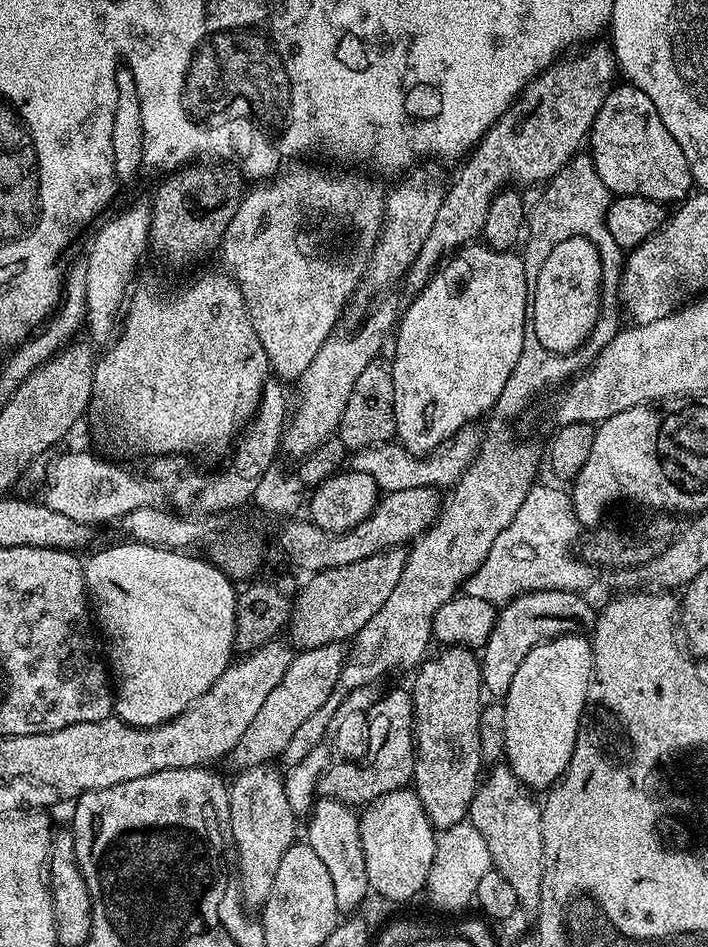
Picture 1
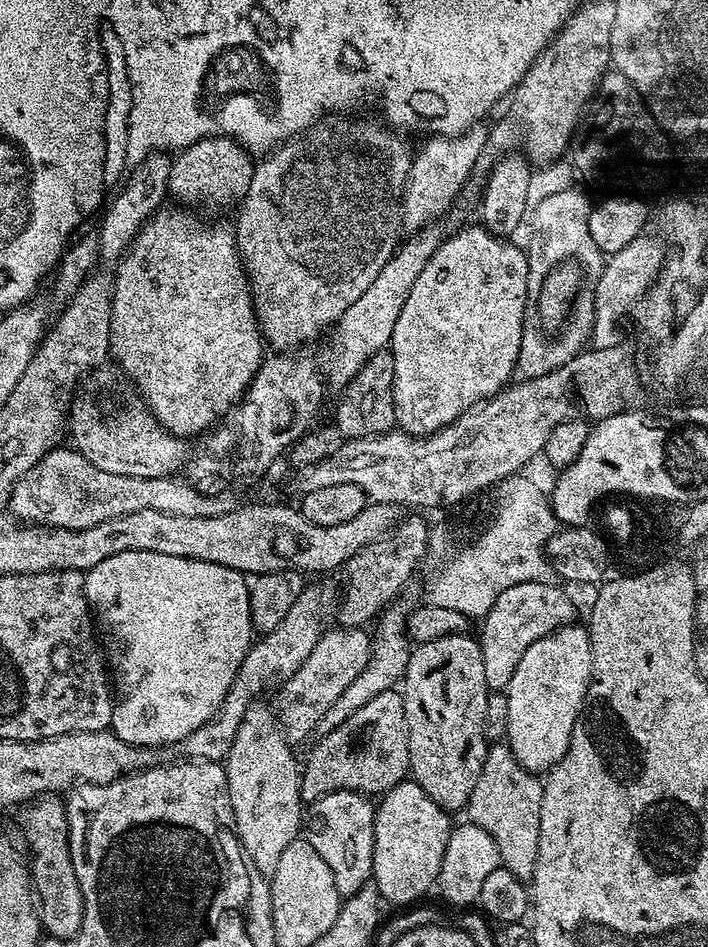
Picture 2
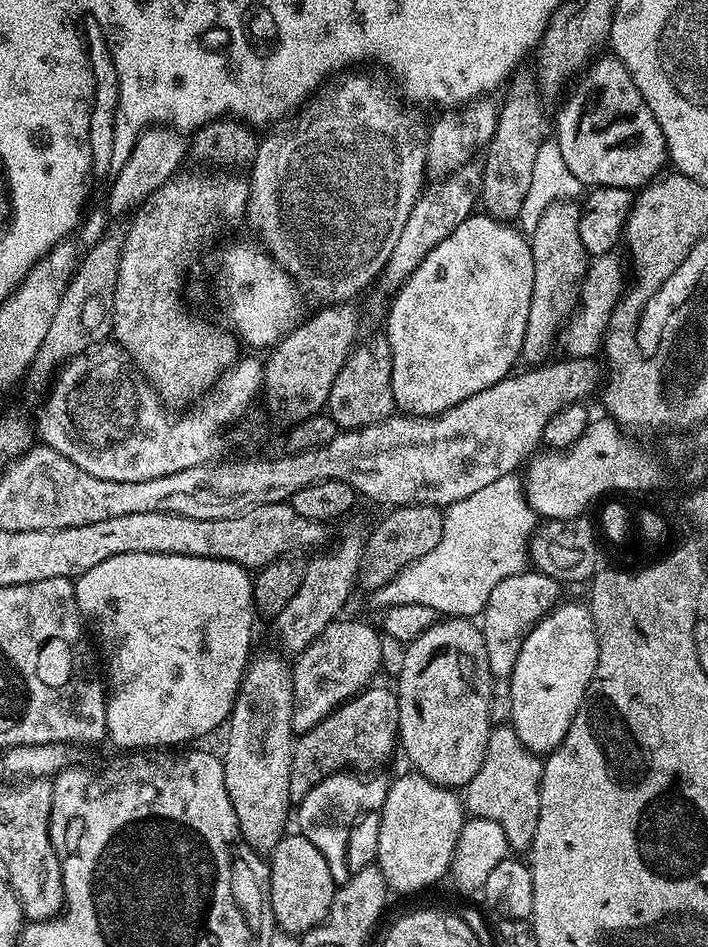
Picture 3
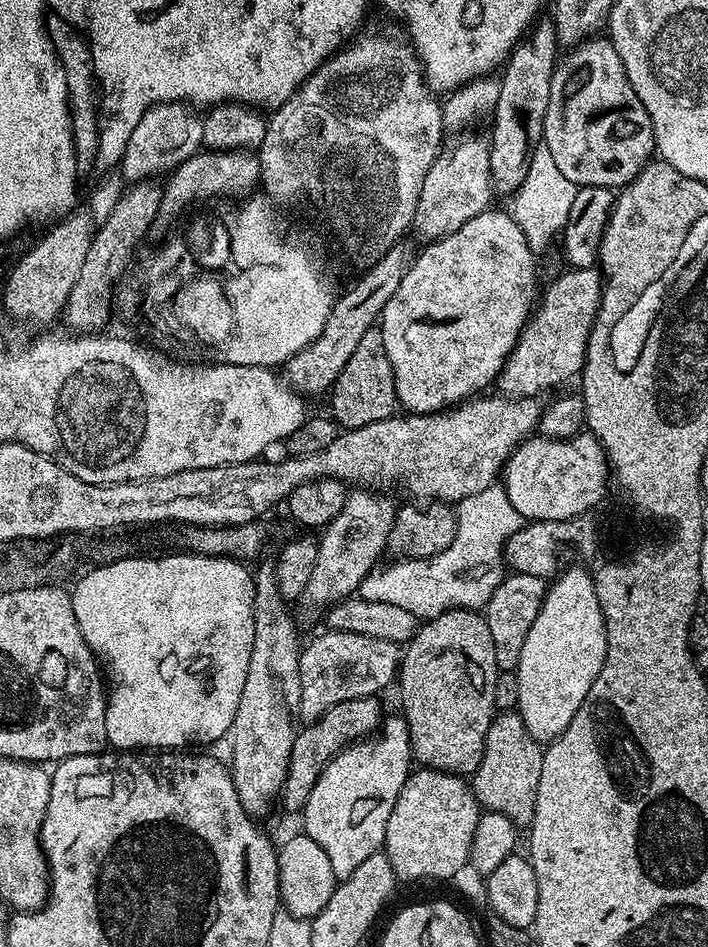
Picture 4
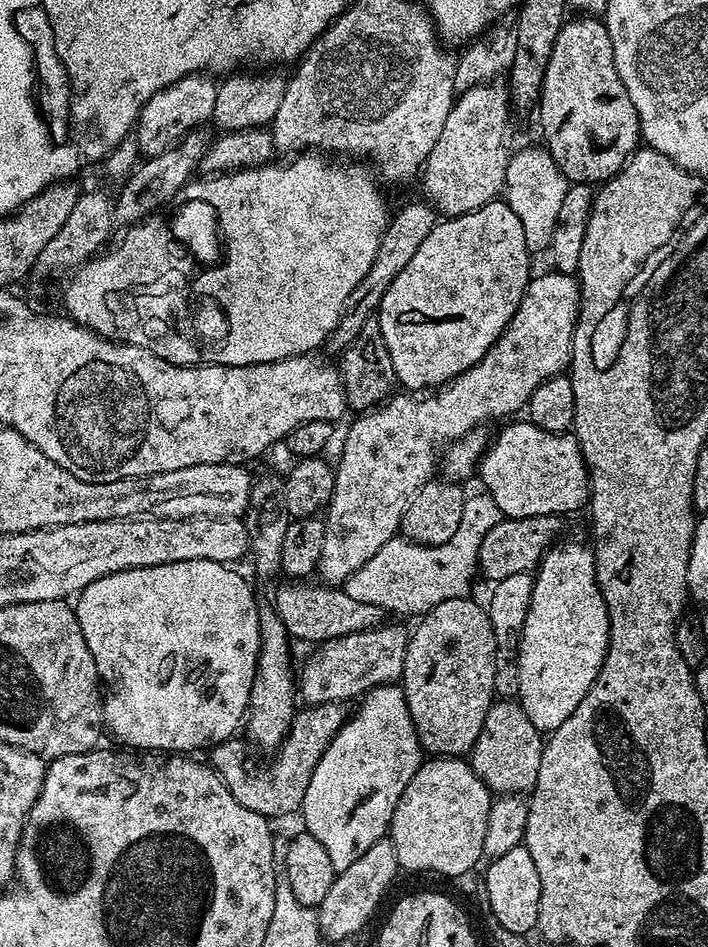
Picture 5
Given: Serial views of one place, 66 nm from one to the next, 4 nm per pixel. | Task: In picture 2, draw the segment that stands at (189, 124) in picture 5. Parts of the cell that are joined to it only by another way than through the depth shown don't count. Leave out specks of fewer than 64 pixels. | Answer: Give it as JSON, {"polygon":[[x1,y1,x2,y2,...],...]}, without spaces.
{"polygon":[[164,154,147,156,141,164,131,169,129,176,132,177,125,182,124,189,113,198,112,205,110,205,110,200,107,207,103,209,102,215,99,217,99,220,101,219,100,228,98,227,101,261,119,261,132,245,132,239,140,233,141,226,156,215,158,209,165,203,170,166,172,165,172,160,166,157,167,155]]}

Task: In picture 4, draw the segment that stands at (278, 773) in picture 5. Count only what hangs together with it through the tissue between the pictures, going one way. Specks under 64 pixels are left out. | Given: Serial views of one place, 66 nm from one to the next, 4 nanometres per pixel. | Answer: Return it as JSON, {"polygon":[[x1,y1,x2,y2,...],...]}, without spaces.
{"polygon":[[376,696,350,698,346,702,338,702,338,706,330,706,316,720,305,723,297,731,296,741,292,747,292,757,288,763,288,777,278,793,278,804,288,812,299,813,310,798,310,790,314,790,314,782,322,774,322,770,331,760,349,744,375,733,382,723,379,699]]}

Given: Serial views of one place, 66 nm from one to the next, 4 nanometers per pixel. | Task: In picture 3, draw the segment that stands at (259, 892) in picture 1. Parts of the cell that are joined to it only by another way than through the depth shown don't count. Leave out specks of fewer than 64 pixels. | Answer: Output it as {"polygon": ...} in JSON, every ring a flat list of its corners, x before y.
{"polygon":[[260,656,248,665,244,681,240,683,240,693,232,707,232,715,226,721,228,728,228,745,222,751,226,788,238,814,240,829,244,839,257,850,272,850,276,843,286,834,284,828,290,824,288,807,294,804,292,799,292,765,296,758,297,737,294,735,296,718,296,687,292,681,292,664,280,656]]}

